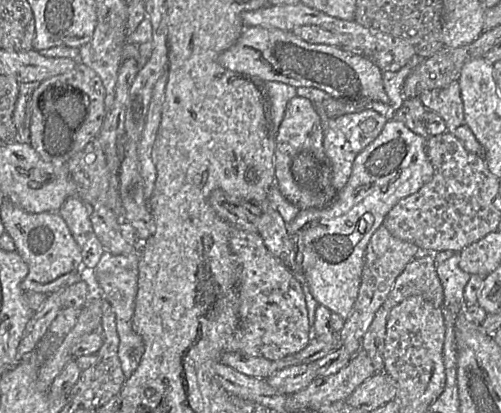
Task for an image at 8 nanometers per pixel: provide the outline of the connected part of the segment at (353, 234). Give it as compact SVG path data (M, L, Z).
M390 119L377 138L356 156L349 180L337 191L332 203L322 208L303 209L287 223L290 270L303 286L307 285L311 296L319 304L344 320L350 316L358 296L365 252L372 235L401 199L416 193L433 176L434 169L425 151L426 141L427 138L413 133L404 123Z

